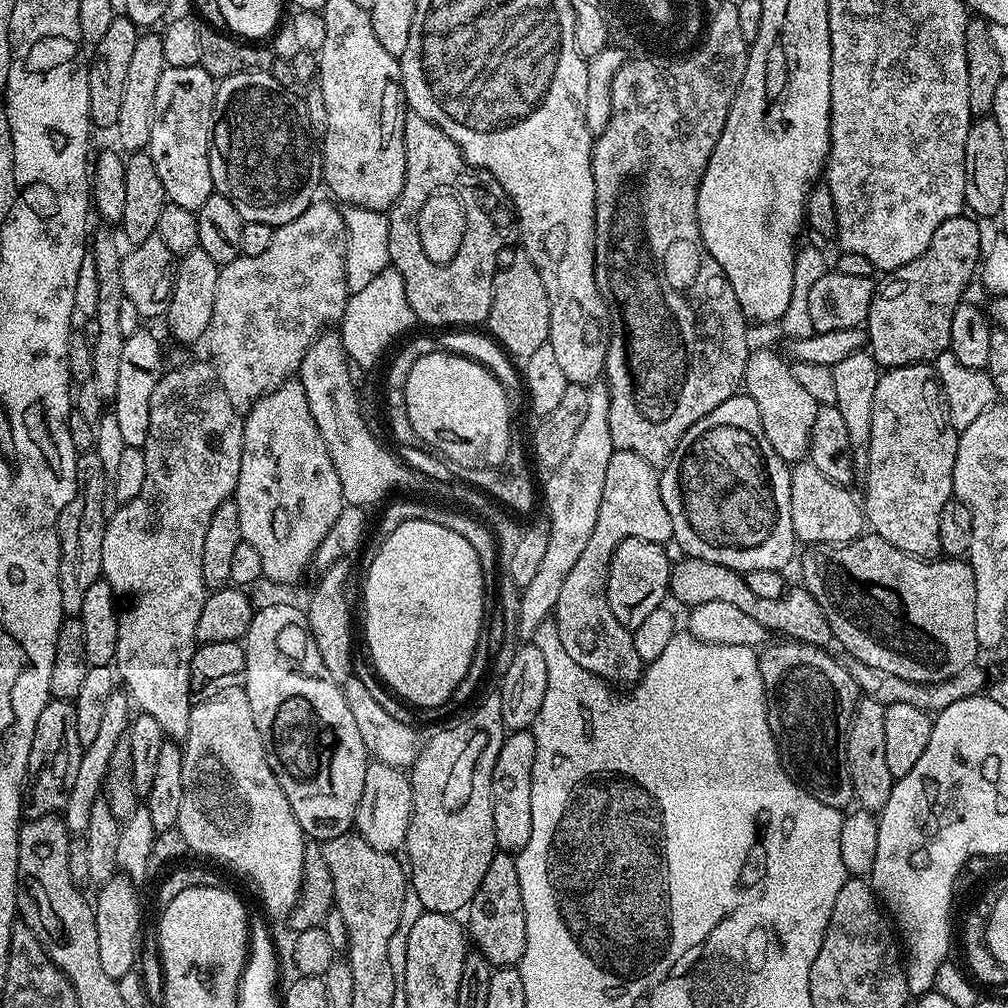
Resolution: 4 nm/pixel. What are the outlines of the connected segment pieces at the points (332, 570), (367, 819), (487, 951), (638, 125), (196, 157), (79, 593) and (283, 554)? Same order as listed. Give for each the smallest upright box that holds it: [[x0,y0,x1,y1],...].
[[306,561,353,682],[355,760,412,853],[466,854,526,966],[592,58,750,466],[147,66,217,213],[56,451,109,617],[234,379,345,584]]

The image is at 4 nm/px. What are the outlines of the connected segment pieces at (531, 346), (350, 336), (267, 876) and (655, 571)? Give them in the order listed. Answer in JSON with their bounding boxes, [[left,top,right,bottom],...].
[[486,258,550,358],[338,266,414,369],[178,686,306,918],[606,538,672,629]]

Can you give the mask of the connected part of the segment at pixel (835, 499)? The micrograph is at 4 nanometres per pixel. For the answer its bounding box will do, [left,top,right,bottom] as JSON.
[790,462,866,546]

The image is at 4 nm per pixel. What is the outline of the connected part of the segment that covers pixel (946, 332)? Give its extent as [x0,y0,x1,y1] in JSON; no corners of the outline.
[866,214,982,369]

